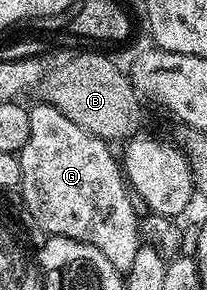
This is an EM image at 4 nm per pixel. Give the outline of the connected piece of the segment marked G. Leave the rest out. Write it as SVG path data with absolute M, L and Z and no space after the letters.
M36 102L28 108L30 118L30 138L26 146L18 153L20 165L22 166L22 178L18 195L24 199L32 220L48 236L65 236L74 238L78 242L86 242L102 254L122 274L128 273L130 265L138 250L142 247L140 240L141 217L136 216L132 205L133 193L130 191L129 183L125 179L125 172L121 161L111 152L109 141L99 140L98 137L90 135L82 126L74 126L62 110L43 102Z

